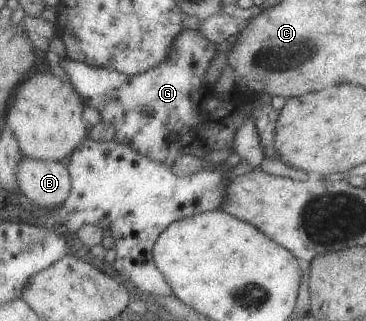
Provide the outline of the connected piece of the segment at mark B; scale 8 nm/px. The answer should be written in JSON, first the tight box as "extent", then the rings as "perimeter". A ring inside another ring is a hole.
{"extent":[18,157,72,212],"perimeter":[[[23,157],[18,162],[20,192],[50,212],[65,204],[72,192],[69,167],[62,162]]]}

